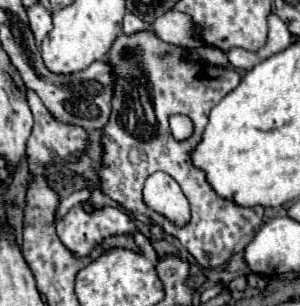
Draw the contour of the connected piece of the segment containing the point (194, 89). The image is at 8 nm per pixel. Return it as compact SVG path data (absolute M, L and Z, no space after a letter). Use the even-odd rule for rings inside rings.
M139 31L133 35L121 33L115 39L115 45L109 49L107 63L111 65L111 73L115 77L115 89L111 99L111 117L101 135L103 159L101 167L97 169L101 191L129 211L139 223L157 225L165 233L177 237L203 267L221 267L231 257L233 247L261 225L265 209L259 205L247 209L219 197L211 189L207 173L195 169L191 161L191 149L195 149L195 145L199 145L203 139L203 129L207 125L211 107L239 85L239 73L233 67L217 67L203 61L193 61L189 59L187 49L159 41L159 37L155 37L151 31ZM175 113L187 115L195 123L195 133L191 139L173 139L167 119ZM155 171L169 173L189 199L191 221L181 229L143 203L143 183Z

